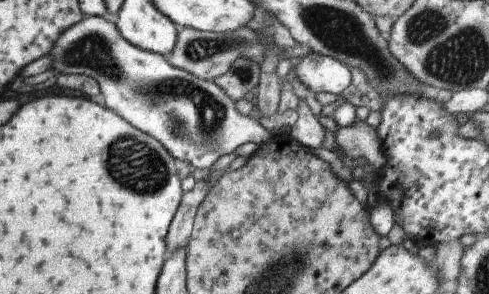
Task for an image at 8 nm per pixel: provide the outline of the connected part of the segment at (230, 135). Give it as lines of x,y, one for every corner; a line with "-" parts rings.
86,16
77,24
66,28
51,47
51,69
57,74
84,74
93,77
99,85
101,104
119,113
142,133
157,139
166,151
178,161
192,165
194,169
208,169
225,153
236,151
241,145
252,142
263,146
272,132
267,131
258,122
254,114
246,117
238,114
235,102
214,82
206,81
173,66
160,54
140,49
122,37
116,24
102,16

